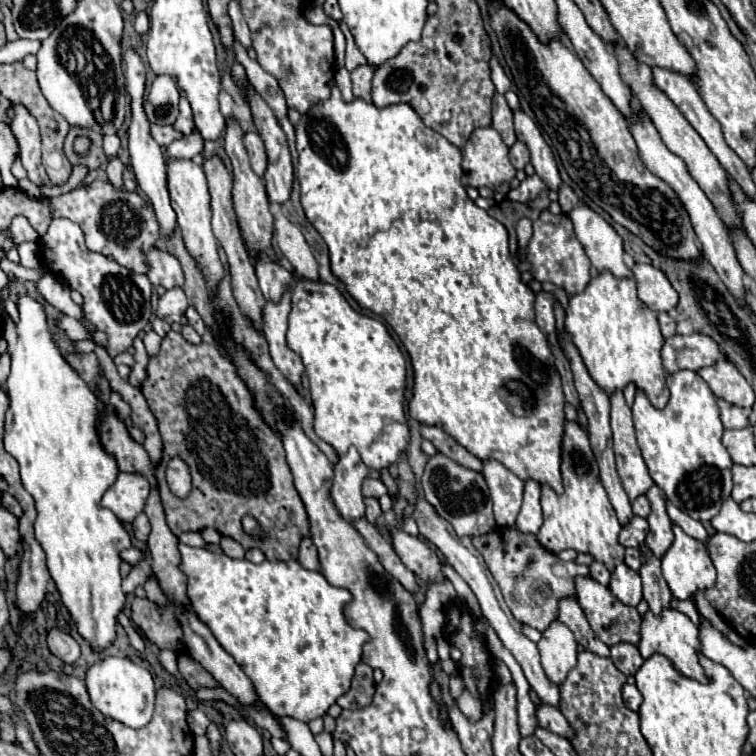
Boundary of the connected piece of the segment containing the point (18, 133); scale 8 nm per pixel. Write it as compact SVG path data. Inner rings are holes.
M14 106L16 116L10 122L10 128L18 140L20 146L20 160L22 166L28 170L28 178L32 182L40 184L50 184L48 176L44 172L44 166L40 162L42 156L42 142L40 142L40 130L34 120L34 116L24 108L24 106Z

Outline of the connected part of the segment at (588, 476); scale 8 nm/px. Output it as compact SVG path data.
M566 422L564 430L564 454L562 454L562 480L564 494L556 496L556 492L548 486L542 486L542 512L544 524L538 532L538 542L550 550L560 552L572 548L580 554L590 554L594 560L604 562L612 572L614 562L624 560L624 546L618 542L618 534L622 530L614 508L610 506L608 494L598 478L598 464L594 460L588 434L574 422Z

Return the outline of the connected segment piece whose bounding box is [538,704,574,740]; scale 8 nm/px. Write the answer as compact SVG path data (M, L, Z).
M542 704L538 708L538 720L540 720L540 726L570 740L570 734L574 734L574 730L570 730L570 722L566 722L564 714L552 706L546 706Z

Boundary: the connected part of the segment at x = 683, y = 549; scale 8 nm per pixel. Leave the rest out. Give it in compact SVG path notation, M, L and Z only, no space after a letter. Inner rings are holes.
M674 526L674 542L662 558L662 574L676 600L694 598L698 590L708 590L716 582L716 570L706 544L686 536Z

